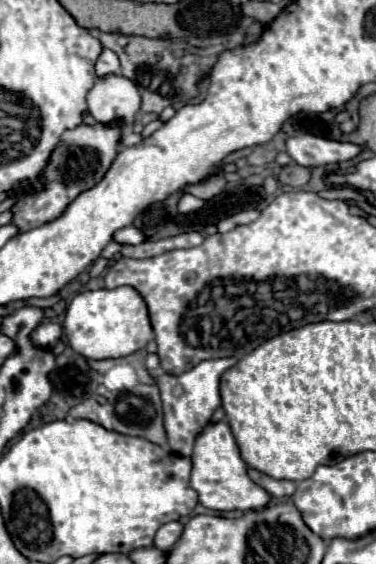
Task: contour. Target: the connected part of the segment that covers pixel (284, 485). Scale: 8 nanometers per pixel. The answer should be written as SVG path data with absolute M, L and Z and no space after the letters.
M248 468L248 476L258 486L262 486L264 490L268 490L274 498L288 498L288 496L294 494L294 488L296 488L294 482L290 482L290 480L274 480L274 478L270 478L270 476L254 470L254 468Z

